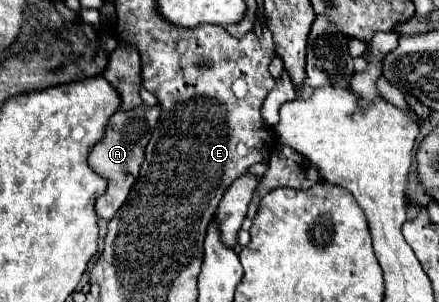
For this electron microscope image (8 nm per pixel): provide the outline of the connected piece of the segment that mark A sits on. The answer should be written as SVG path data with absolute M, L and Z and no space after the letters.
M141 104L139 108L129 110L129 112L119 110L117 114L111 116L111 120L105 128L105 136L91 148L91 152L87 156L91 170L97 172L99 176L105 176L105 180L107 180L107 190L101 198L97 198L97 204L95 204L95 212L99 218L111 220L115 216L115 212L127 200L131 186L139 176L139 168L141 168L143 156L145 156L145 146L149 142L149 136L153 132L157 120L159 120L159 112L161 112L159 106L151 108L145 104Z

